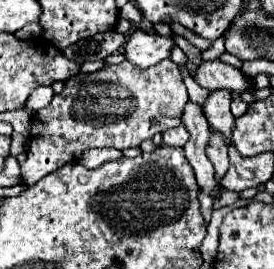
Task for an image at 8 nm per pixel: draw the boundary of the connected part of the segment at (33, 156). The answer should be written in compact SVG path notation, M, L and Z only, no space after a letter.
M170 58L146 70L124 60L122 64L106 66L92 74L72 76L64 82L64 92L54 94L52 102L32 116L28 156L20 166L22 182L32 186L60 166L78 160L88 148L112 146L126 150L140 146L156 132L180 126L186 102L188 92L182 82L182 72Z

